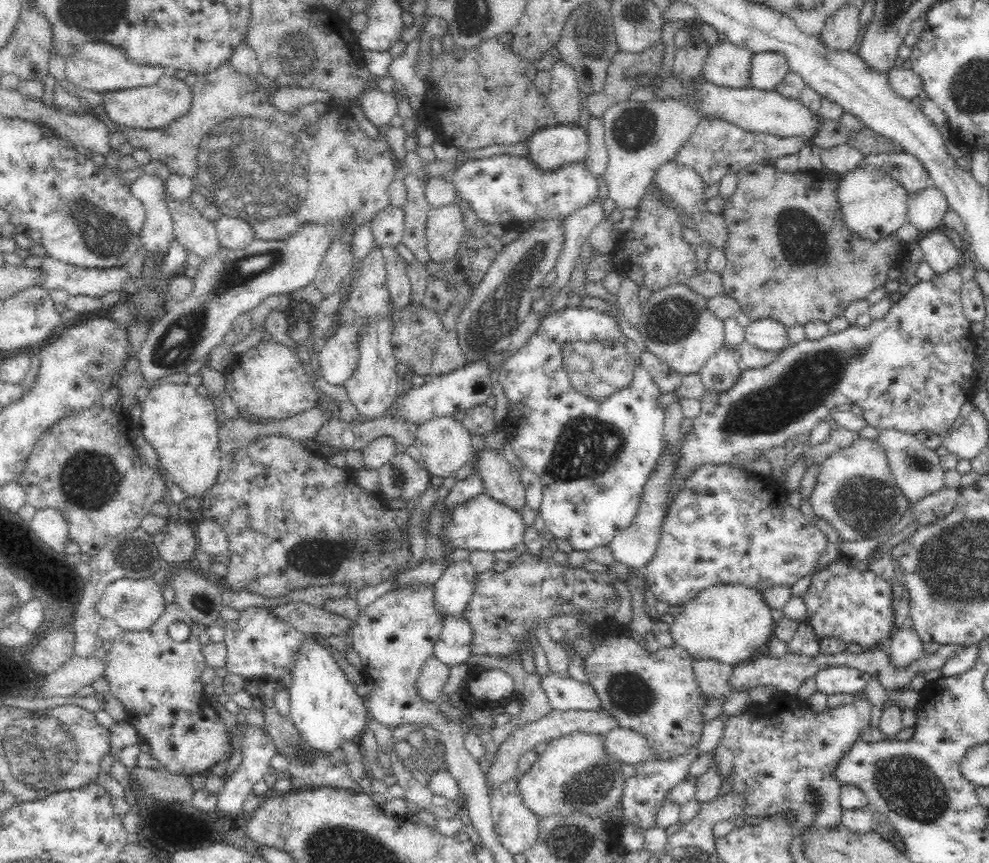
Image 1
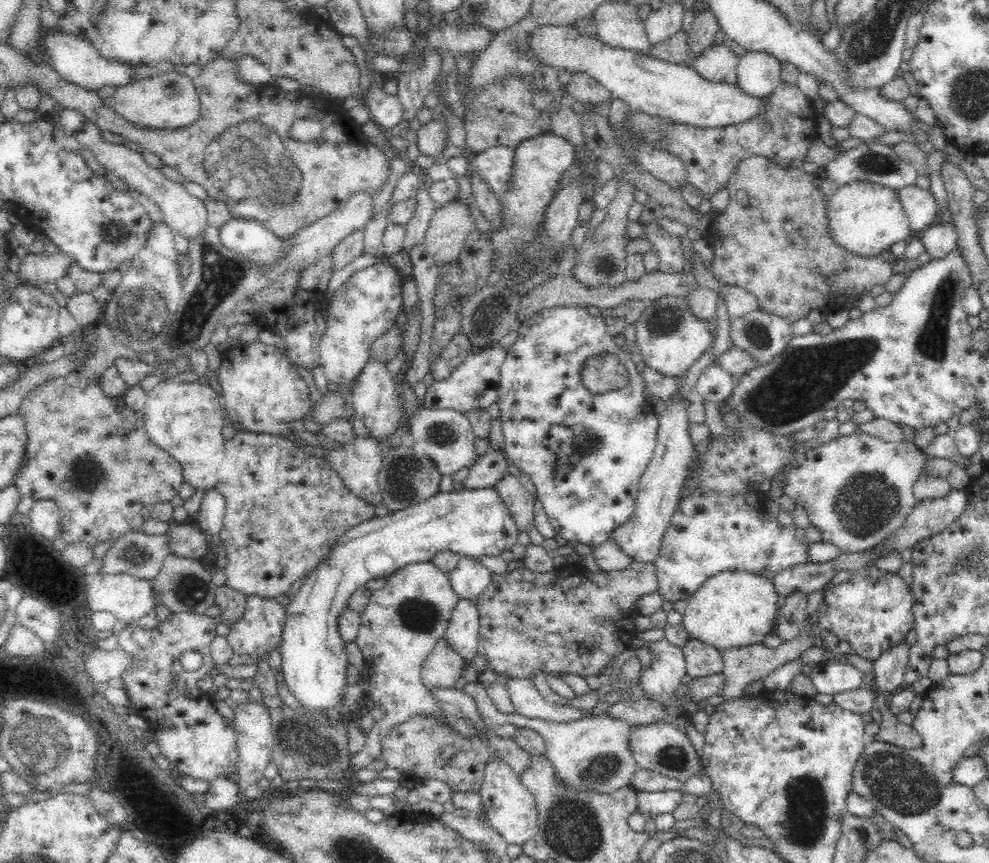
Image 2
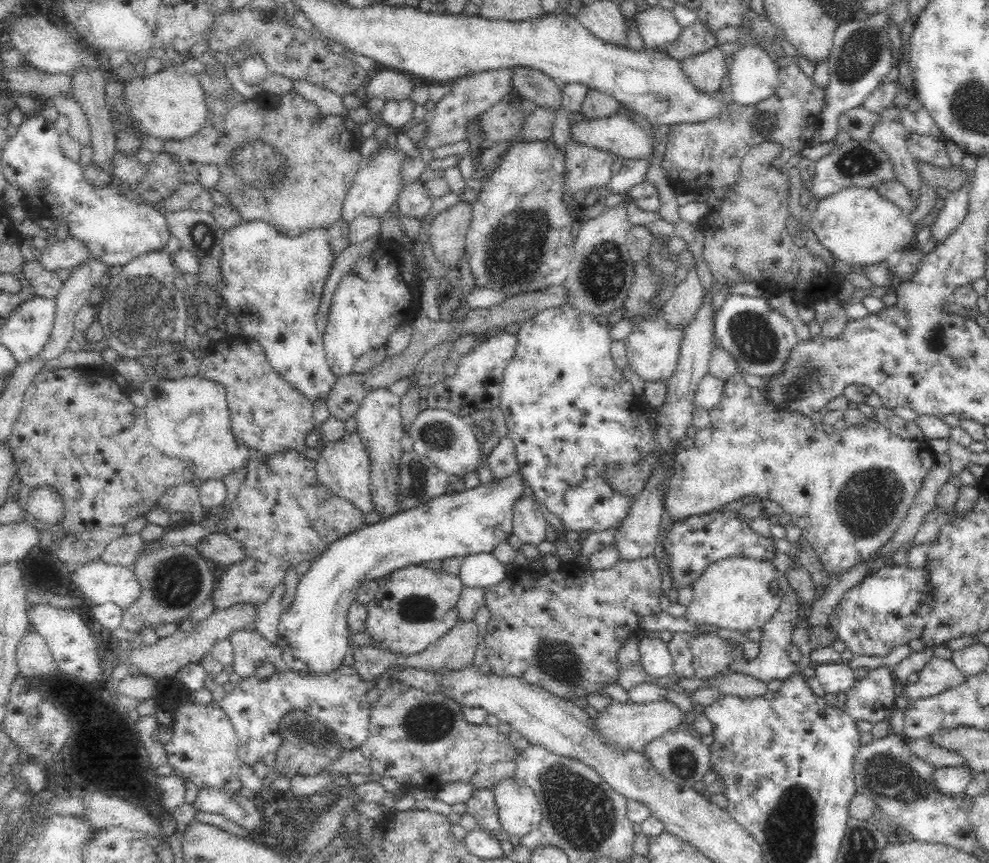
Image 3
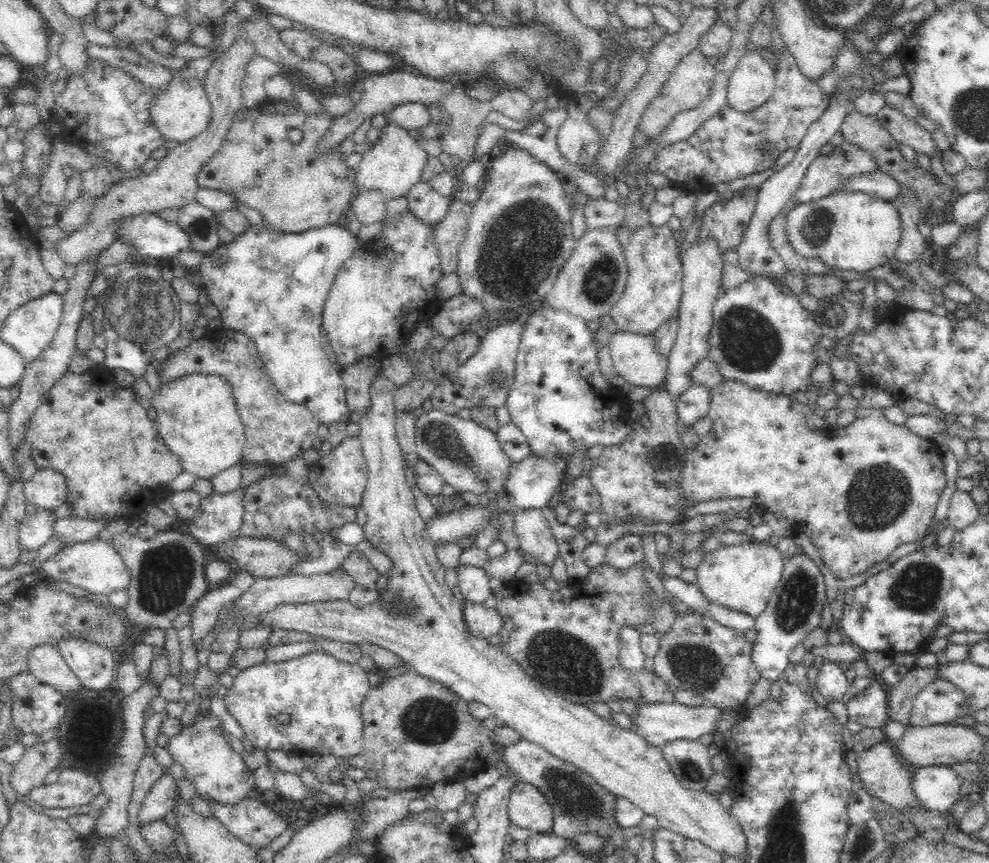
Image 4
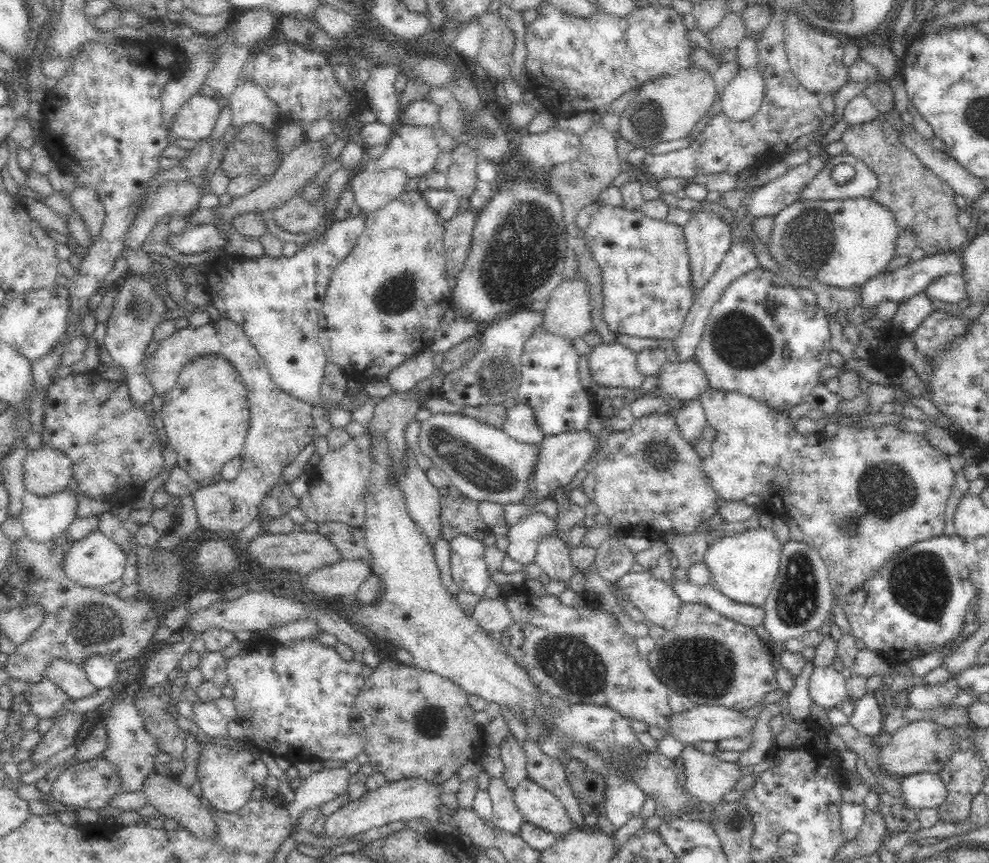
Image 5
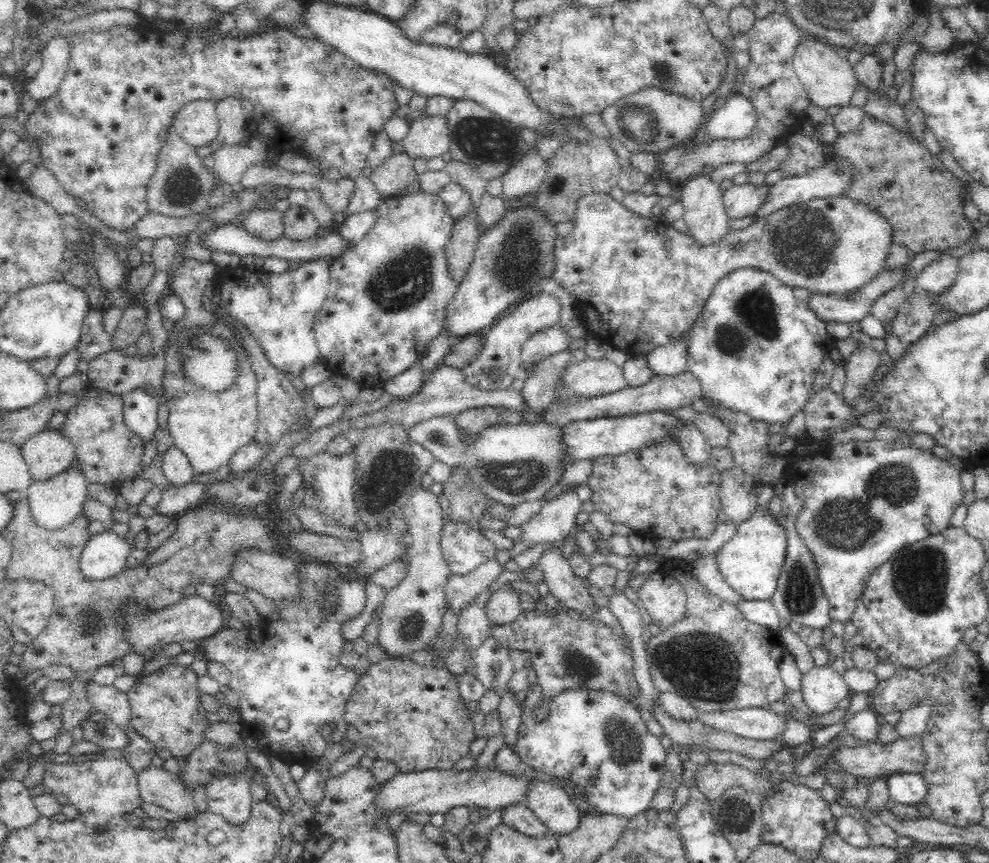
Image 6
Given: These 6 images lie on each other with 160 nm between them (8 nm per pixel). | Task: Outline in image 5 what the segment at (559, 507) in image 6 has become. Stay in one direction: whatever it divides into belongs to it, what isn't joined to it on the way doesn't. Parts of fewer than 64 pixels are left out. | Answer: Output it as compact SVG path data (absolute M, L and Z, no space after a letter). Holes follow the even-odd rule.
M534 511L528 518L510 527L507 534L510 544L505 554L525 568L535 562L538 538L542 538L544 534L554 535L557 531L554 519L546 517L542 512Z

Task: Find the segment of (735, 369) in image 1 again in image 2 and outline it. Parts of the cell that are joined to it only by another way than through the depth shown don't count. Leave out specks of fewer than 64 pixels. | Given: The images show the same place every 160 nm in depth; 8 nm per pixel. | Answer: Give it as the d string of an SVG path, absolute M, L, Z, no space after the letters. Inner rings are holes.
M715 363L709 365L696 382L699 398L716 403L726 400L734 388L733 376Z

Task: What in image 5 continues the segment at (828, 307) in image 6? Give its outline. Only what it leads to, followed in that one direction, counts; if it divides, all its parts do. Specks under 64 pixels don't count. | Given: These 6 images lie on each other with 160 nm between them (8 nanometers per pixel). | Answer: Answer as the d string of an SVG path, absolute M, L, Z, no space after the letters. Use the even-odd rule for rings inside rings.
M962 249L923 256L922 259L918 259L917 261L912 260L909 265L894 272L877 274L863 283L863 287L861 288L862 308L863 310L872 307L876 308L883 301L899 303L904 299L912 298L918 293L924 292L931 282L934 282L941 276L956 275L963 278L964 271Z

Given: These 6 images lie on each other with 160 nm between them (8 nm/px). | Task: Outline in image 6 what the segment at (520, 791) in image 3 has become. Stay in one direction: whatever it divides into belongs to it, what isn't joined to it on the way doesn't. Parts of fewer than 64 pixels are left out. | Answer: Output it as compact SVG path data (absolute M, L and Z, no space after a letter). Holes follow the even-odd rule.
M542 777L529 782L523 803L550 833L560 836L576 830L583 816L571 797L566 786L552 785Z

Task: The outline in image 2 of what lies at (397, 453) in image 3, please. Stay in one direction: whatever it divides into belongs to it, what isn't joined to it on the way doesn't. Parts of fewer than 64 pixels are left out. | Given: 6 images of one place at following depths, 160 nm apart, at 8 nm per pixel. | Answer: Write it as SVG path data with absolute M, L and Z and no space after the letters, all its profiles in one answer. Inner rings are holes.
M372 359L366 362L361 374L354 380L351 391L352 408L360 420L372 432L372 437L380 442L380 447L386 449L383 439L394 434L400 420L401 404L399 402L399 385L396 378L387 369L388 362Z

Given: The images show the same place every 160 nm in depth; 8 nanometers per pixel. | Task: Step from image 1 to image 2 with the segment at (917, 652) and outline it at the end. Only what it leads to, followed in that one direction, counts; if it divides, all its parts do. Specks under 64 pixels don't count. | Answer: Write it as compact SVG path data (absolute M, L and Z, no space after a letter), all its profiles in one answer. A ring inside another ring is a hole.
M906 640L896 642L873 661L876 686L882 692L891 695L904 687L910 648Z

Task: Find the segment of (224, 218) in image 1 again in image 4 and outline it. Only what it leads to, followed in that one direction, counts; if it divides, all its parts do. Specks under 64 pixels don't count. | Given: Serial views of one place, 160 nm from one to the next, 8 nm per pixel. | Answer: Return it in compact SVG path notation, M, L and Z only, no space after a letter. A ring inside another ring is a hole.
M337 223L321 226L320 228L308 229L301 233L281 233L266 225L252 224L248 226L244 232L236 234L234 240L221 243L221 246L216 247L212 252L202 254L200 256L200 262L196 267L184 267L185 270L196 271L201 277L203 287L206 289L210 301L214 303L214 306L218 308L222 315L222 327L240 332L245 336L248 336L248 338L256 344L258 353L265 364L265 370L270 376L270 379L274 382L276 389L278 389L278 391L288 400L307 406L308 410L311 410L312 414L315 414L315 417L320 421L320 424L324 424L324 426L330 426L330 424L334 424L334 422L348 422L347 412L349 411L349 408L347 407L346 402L346 387L344 387L344 383L342 383L342 369L336 367L333 362L330 362L330 358L326 356L320 345L319 335L323 307L325 306L328 293L330 292L332 283L335 281L340 267L353 255L353 252L360 244L361 241L356 235L352 235L348 230L344 229L342 225Z

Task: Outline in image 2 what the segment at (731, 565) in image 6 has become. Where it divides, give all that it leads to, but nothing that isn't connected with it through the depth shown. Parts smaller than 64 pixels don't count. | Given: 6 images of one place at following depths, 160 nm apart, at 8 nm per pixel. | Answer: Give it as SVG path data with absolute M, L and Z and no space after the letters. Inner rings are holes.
M746 571L719 572L687 598L678 632L681 639L696 639L720 652L762 643L764 637L774 631L778 597L771 578Z

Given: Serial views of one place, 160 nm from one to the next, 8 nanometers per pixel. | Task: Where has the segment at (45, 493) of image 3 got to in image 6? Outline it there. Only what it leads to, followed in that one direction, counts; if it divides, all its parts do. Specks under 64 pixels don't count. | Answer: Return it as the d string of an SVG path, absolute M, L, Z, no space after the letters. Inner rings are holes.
M47 426L21 448L32 481L45 481L63 473L74 462L75 449L68 437Z

